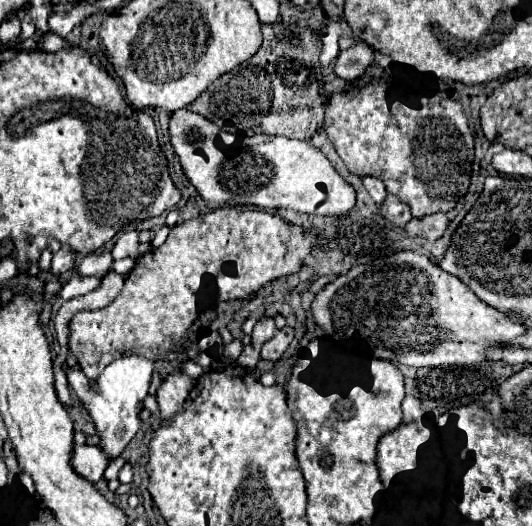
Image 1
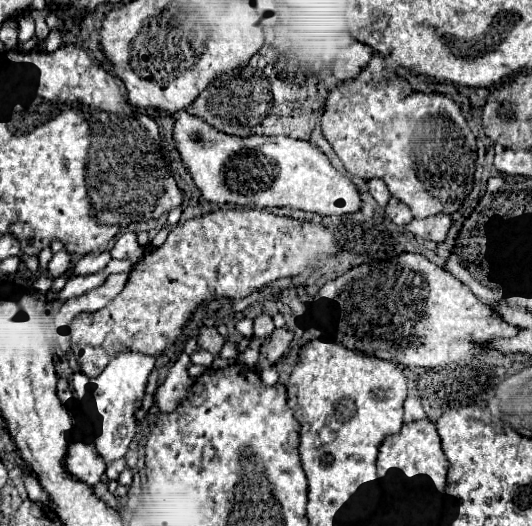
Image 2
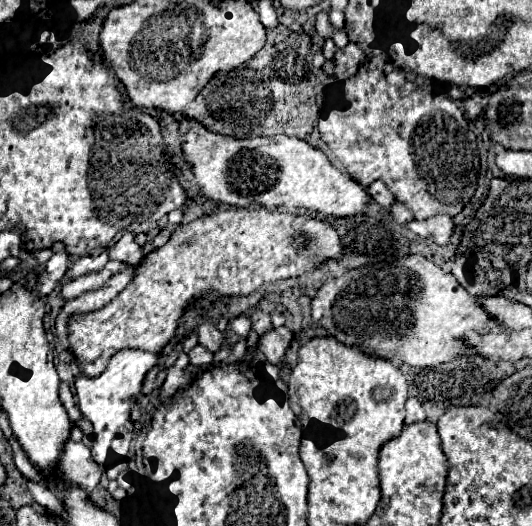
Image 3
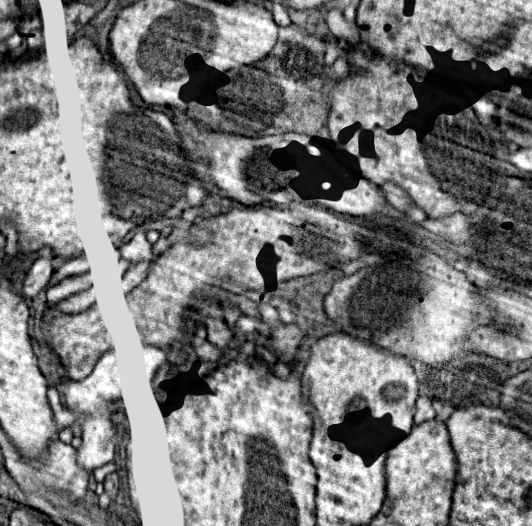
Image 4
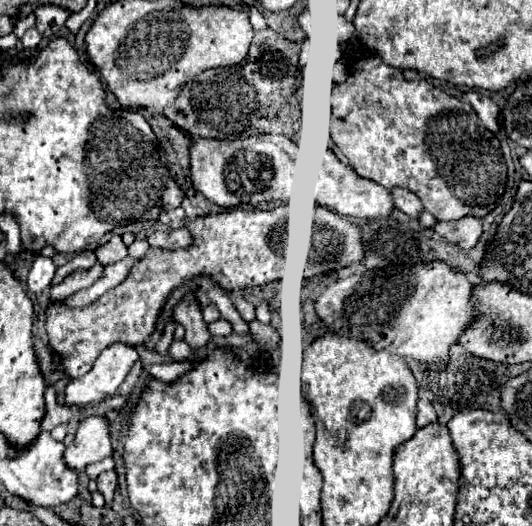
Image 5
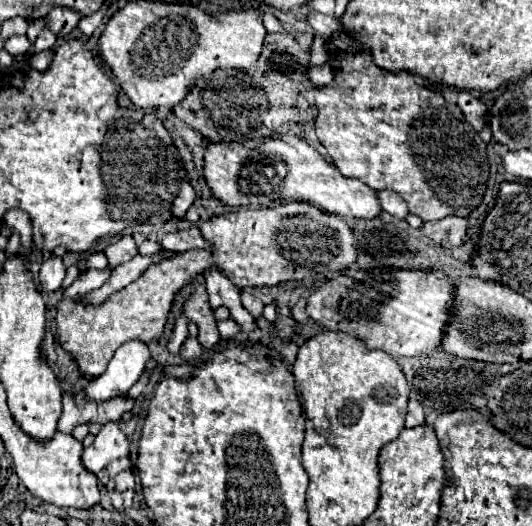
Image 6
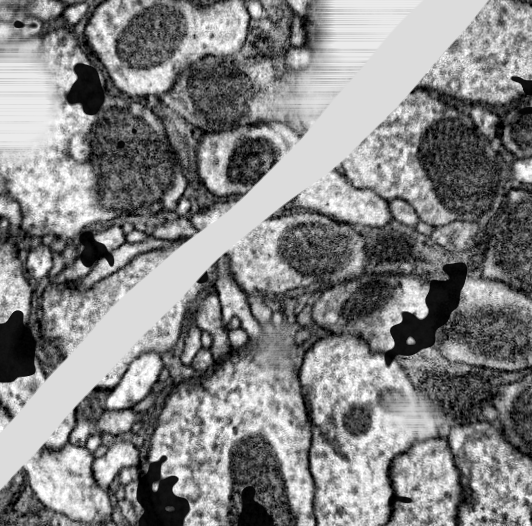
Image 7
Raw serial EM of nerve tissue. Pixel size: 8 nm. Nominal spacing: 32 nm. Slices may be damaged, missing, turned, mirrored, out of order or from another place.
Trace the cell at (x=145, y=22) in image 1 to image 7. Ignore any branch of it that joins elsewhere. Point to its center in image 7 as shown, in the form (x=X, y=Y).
(x=145, y=41)

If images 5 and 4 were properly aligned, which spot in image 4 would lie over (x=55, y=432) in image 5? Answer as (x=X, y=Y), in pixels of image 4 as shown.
(x=63, y=434)

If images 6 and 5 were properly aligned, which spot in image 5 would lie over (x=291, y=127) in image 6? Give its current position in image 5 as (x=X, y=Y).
(x=279, y=127)

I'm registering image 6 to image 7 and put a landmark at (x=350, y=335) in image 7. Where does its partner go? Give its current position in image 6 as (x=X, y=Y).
(x=347, y=332)

